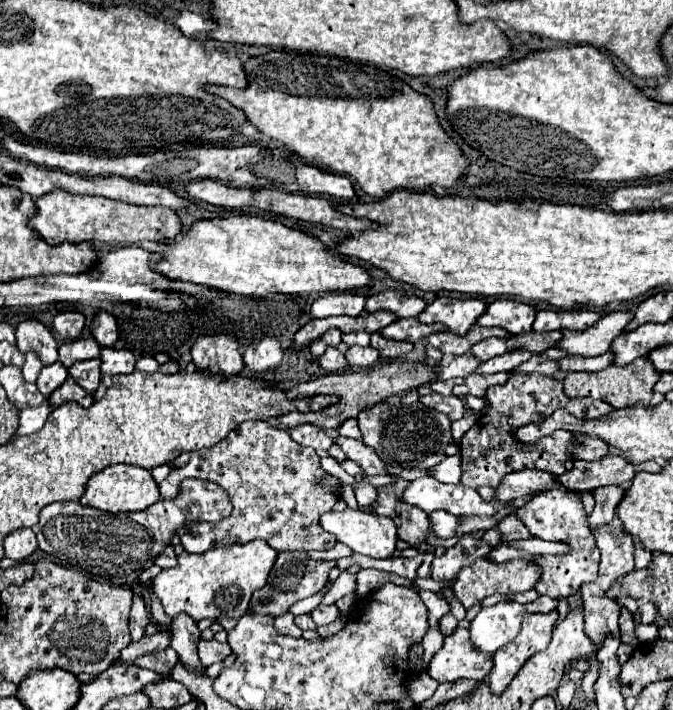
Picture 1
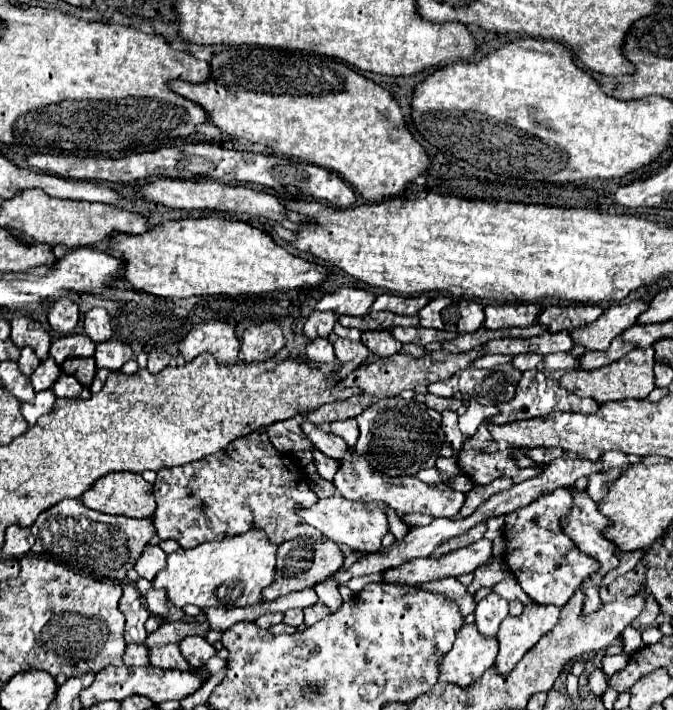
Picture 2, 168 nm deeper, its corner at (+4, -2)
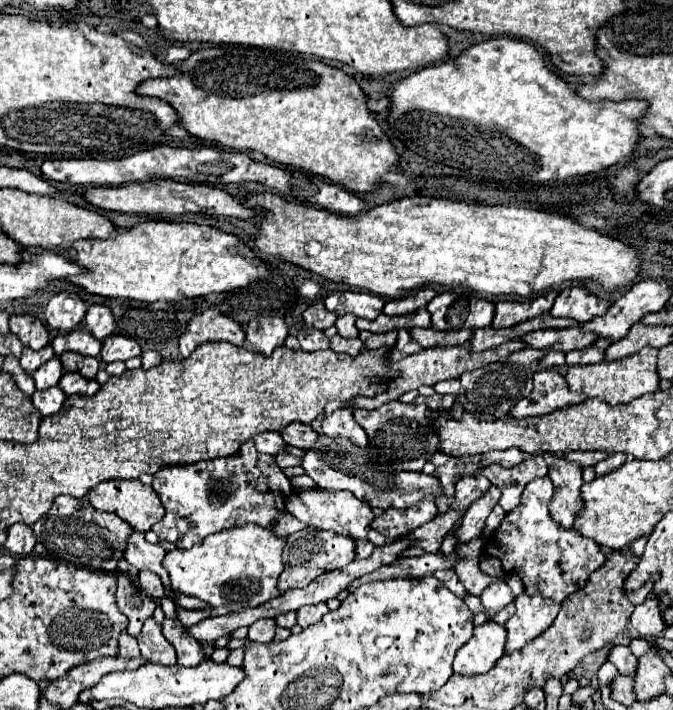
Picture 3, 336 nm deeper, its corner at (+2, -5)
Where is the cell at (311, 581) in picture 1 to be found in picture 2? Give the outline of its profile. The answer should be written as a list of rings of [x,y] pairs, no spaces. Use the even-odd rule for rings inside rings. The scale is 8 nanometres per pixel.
[[[294,538],[278,546],[276,554],[276,576],[270,586],[266,586],[266,592],[262,592],[264,602],[272,602],[280,596],[286,596],[290,592],[298,592],[304,588],[314,588],[316,584],[324,582],[330,578],[344,562],[344,556],[340,554],[338,546],[330,540],[316,542],[316,540],[306,540],[306,538]]]

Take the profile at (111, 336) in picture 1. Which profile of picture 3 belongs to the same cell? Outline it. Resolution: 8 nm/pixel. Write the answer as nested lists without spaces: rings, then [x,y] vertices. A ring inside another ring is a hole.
[[[90,305],[86,311],[86,327],[96,339],[106,339],[114,331],[114,317],[106,305]]]

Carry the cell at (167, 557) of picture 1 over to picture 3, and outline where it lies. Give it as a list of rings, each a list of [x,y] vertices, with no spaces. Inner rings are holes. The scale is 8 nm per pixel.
[[[132,533],[126,541],[126,549],[124,549],[124,559],[134,565],[136,569],[140,567],[148,567],[150,571],[154,571],[162,583],[164,583],[166,596],[174,602],[174,592],[171,588],[171,581],[168,579],[168,573],[162,567],[162,559],[164,559],[166,551],[160,545],[152,545],[144,539],[144,533]]]

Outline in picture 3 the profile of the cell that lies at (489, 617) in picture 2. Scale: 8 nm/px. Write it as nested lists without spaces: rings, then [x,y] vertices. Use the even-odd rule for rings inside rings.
[[[494,581],[494,583],[490,583],[484,589],[484,593],[480,595],[480,599],[482,599],[482,605],[486,607],[486,611],[490,615],[494,615],[500,609],[504,609],[508,603],[512,603],[514,595],[512,595],[510,587],[504,581]]]

